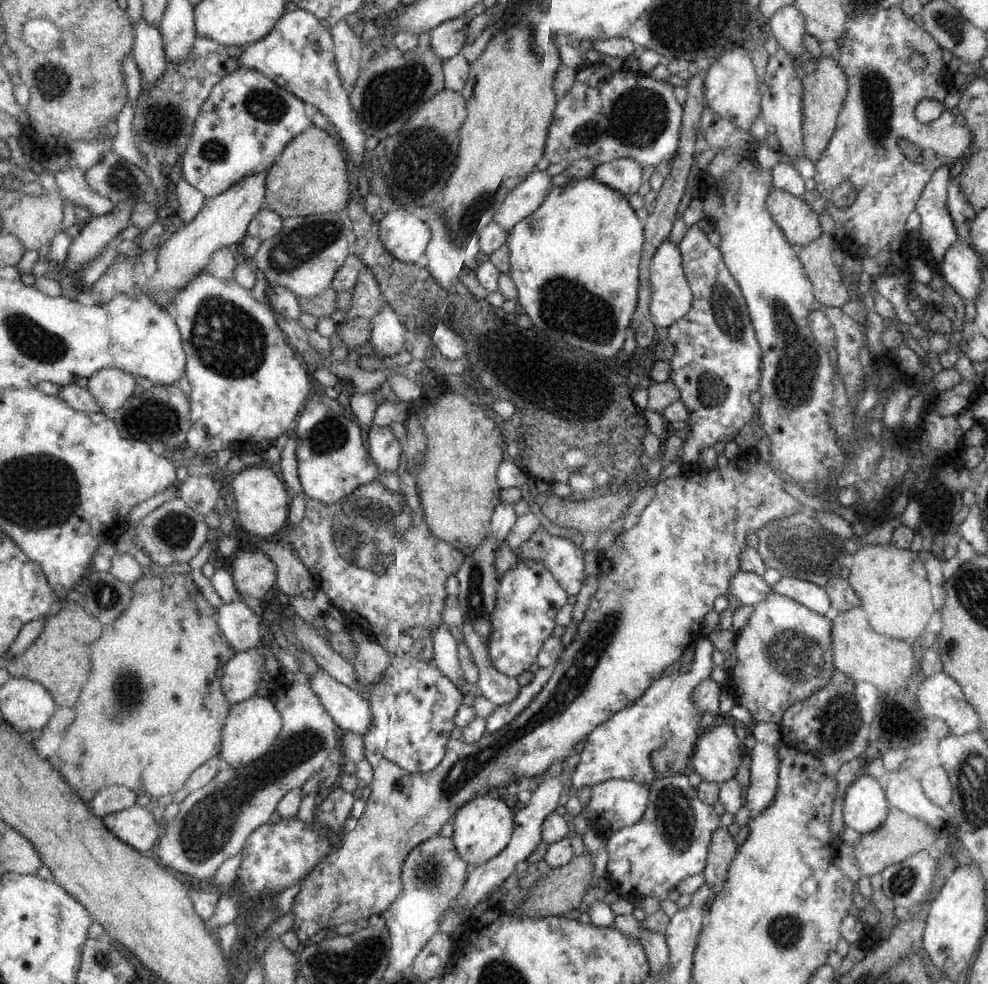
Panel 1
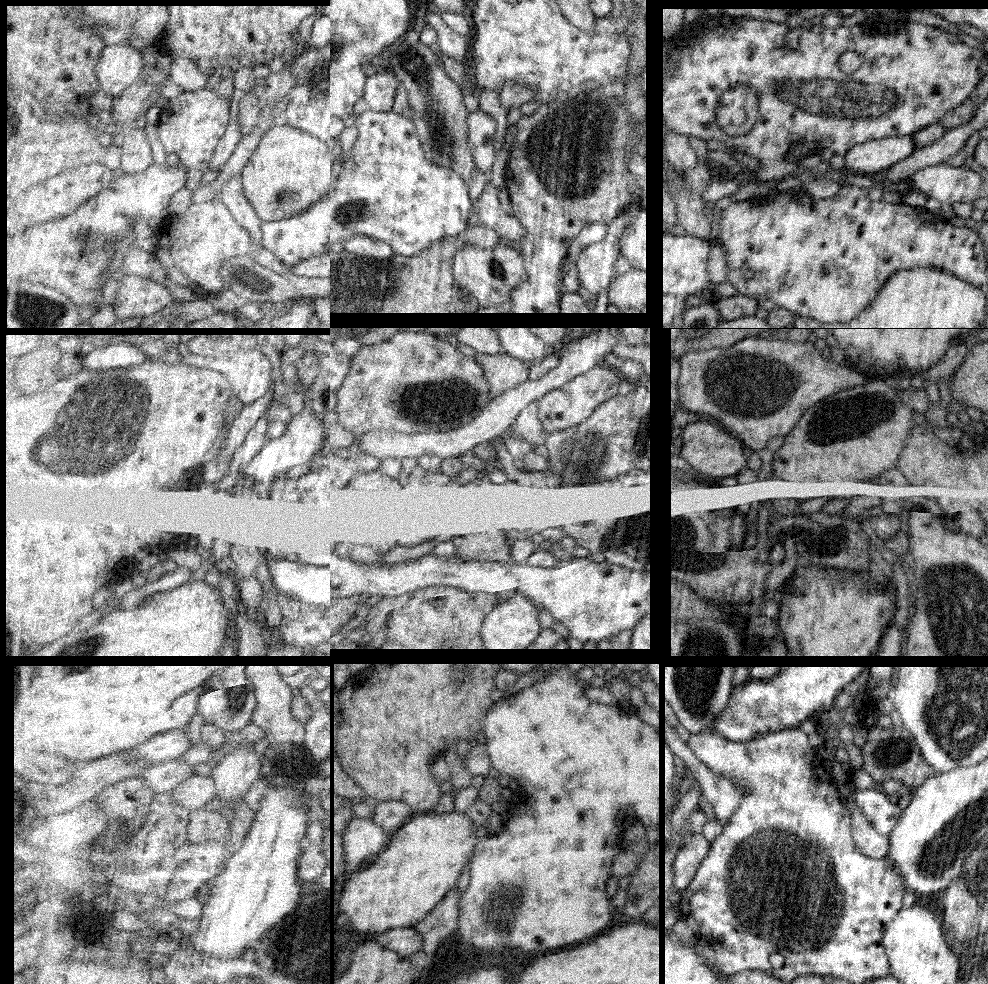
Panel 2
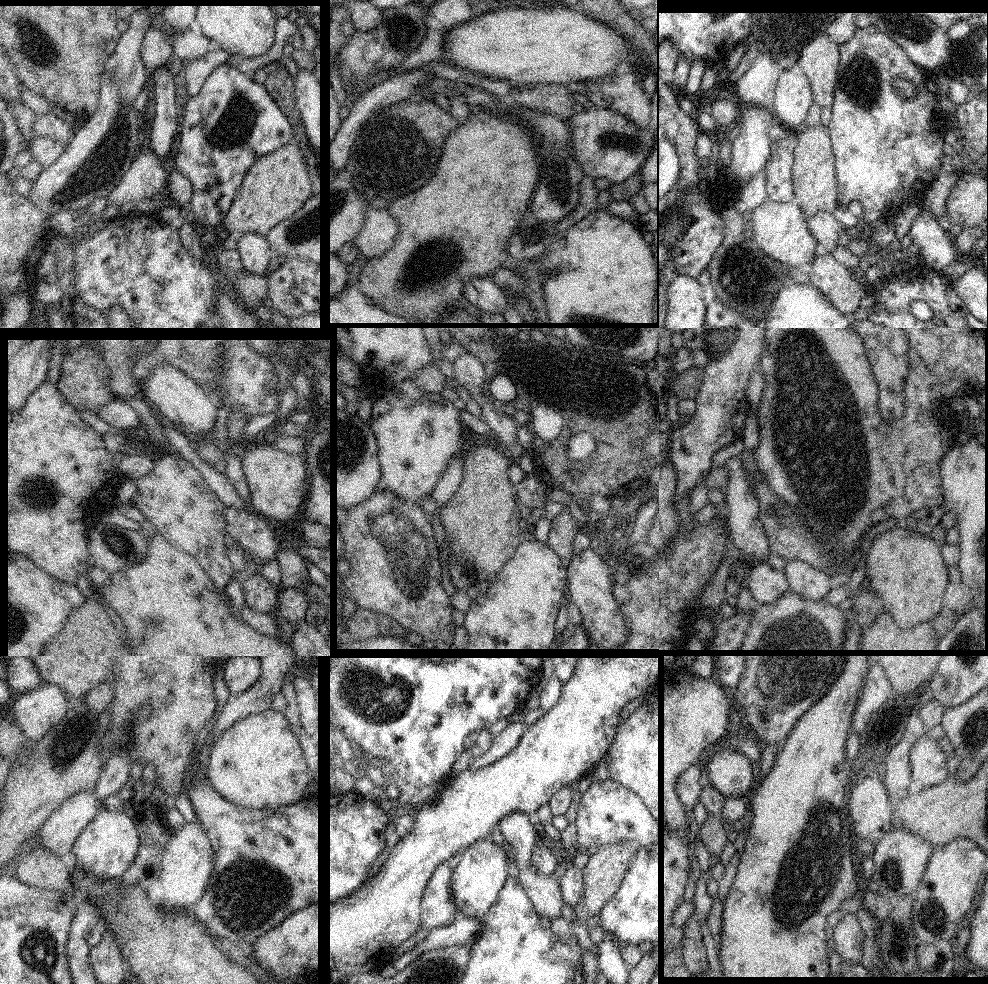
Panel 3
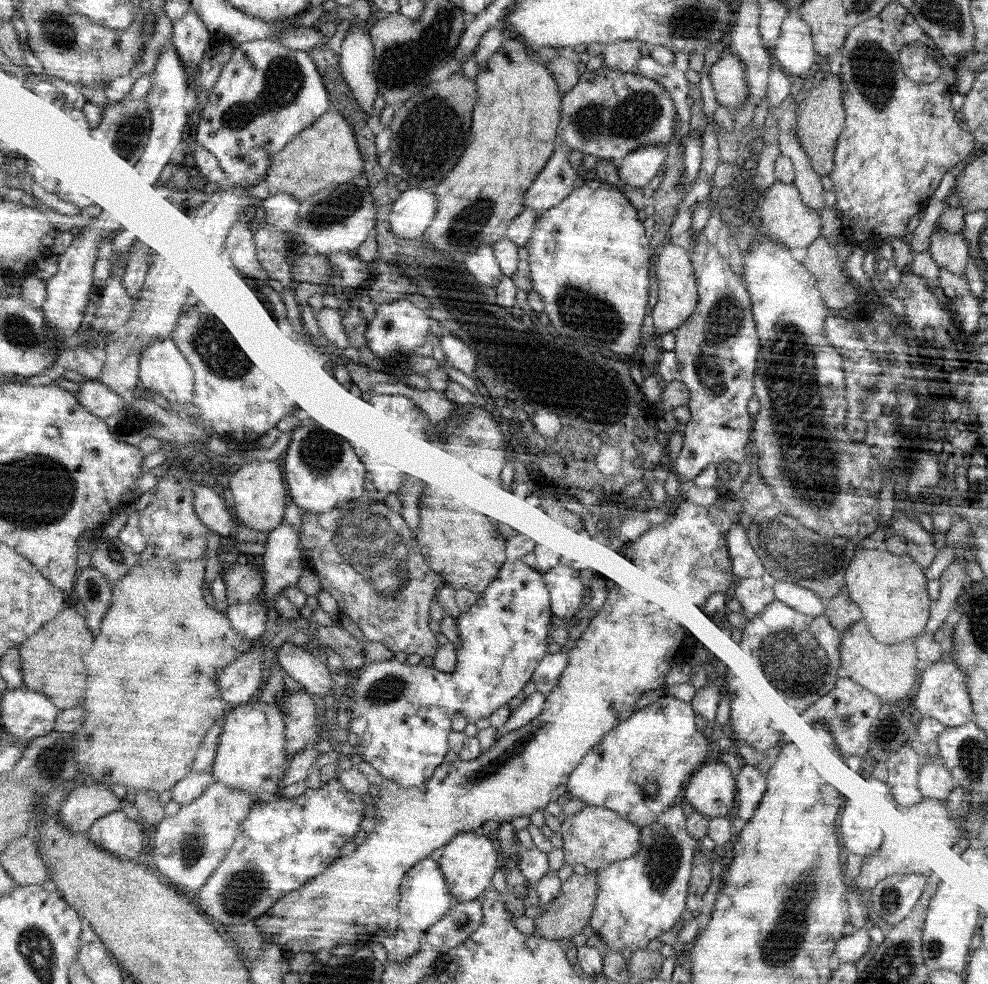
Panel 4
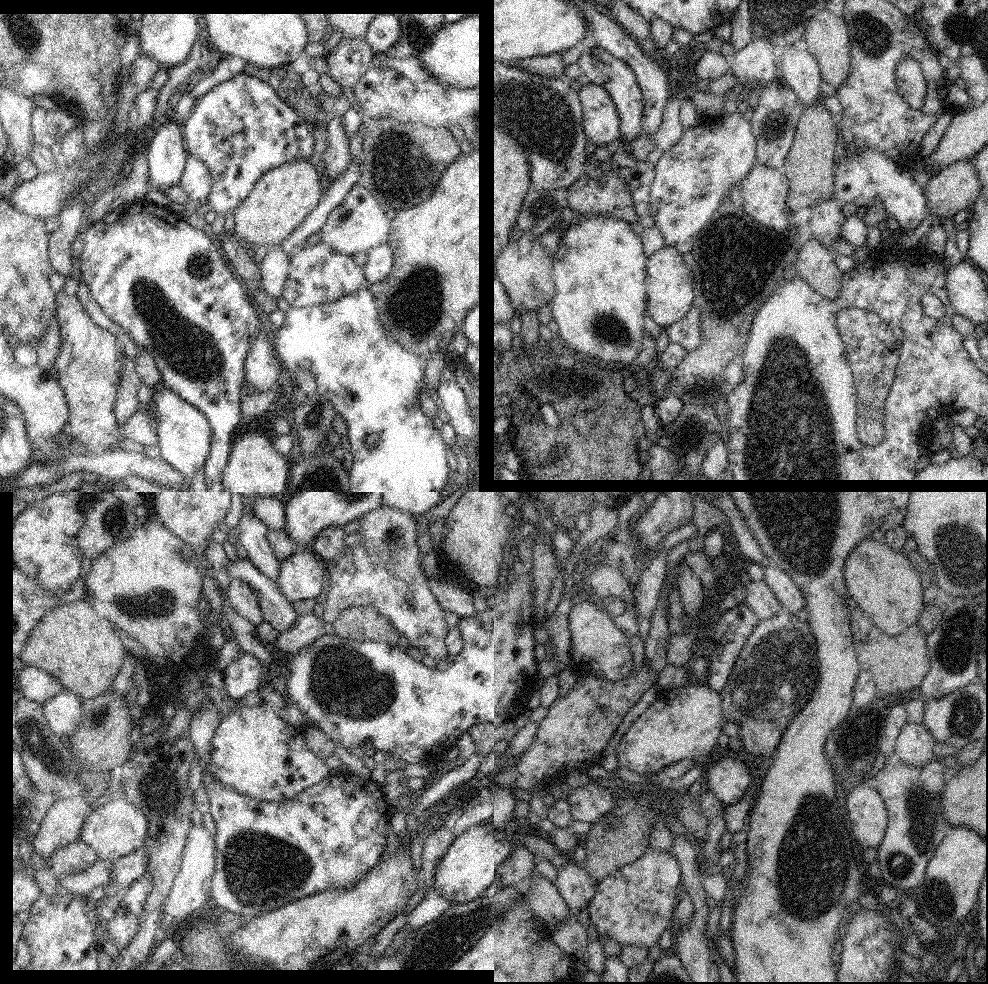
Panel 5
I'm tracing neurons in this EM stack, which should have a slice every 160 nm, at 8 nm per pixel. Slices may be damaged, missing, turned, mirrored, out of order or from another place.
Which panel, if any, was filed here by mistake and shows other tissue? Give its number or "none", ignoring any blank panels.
2

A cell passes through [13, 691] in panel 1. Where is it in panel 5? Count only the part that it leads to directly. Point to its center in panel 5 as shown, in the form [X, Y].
[65, 712]

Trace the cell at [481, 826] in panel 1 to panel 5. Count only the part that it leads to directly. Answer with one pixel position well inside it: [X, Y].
[472, 866]

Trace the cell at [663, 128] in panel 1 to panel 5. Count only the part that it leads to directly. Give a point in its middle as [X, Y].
[603, 122]

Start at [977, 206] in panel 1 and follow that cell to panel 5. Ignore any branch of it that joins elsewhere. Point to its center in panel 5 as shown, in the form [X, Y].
[954, 188]

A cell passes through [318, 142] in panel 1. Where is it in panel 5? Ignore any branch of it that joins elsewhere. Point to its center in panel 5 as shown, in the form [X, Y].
[285, 196]

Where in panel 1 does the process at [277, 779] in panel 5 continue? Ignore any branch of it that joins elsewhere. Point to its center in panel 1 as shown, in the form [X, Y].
[253, 727]

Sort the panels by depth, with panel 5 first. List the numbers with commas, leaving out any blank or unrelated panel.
5, 3, 4, 1

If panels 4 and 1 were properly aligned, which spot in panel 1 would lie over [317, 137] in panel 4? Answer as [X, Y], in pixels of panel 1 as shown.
[301, 166]

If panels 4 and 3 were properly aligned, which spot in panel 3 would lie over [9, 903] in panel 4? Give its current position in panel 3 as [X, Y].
[11, 906]

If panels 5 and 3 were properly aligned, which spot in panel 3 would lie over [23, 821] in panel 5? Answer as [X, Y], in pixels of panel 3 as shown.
[4, 844]

